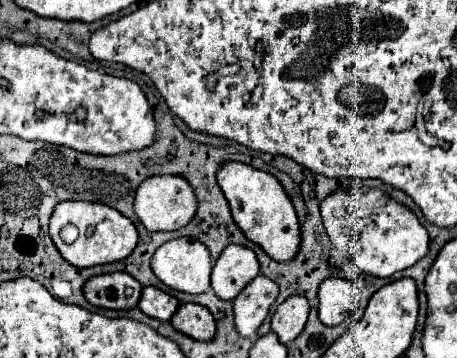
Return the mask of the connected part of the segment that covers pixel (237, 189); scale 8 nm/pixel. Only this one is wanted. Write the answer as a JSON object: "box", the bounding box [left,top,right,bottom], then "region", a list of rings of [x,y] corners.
{"box":[217,162,301,262],"region":[[[241,162],[223,164],[217,174],[217,180],[229,200],[233,220],[243,230],[243,234],[251,242],[259,244],[267,252],[267,256],[271,256],[275,262],[293,260],[301,246],[301,226],[295,214],[295,208],[289,196],[285,194],[283,186],[279,184],[279,180],[271,176],[269,172],[257,170]]]}

